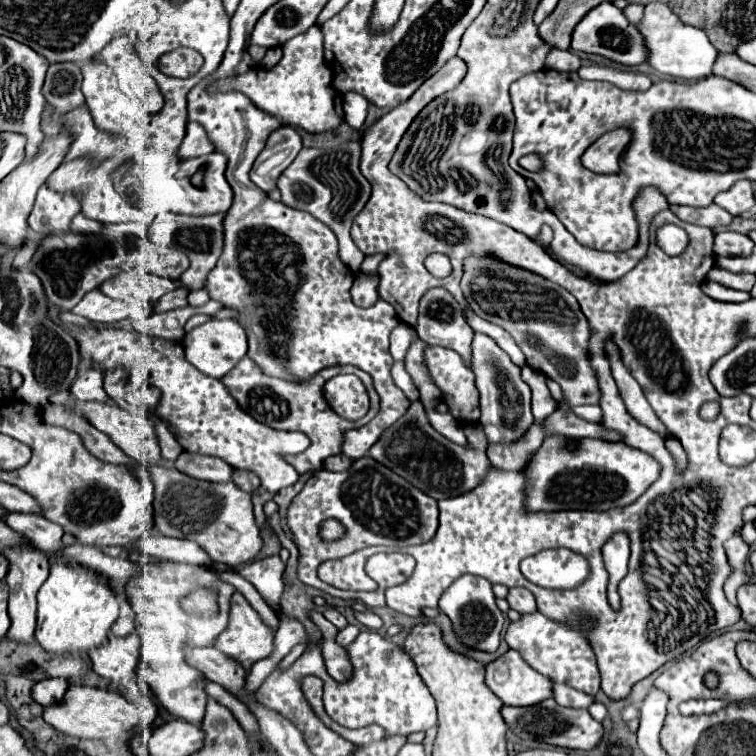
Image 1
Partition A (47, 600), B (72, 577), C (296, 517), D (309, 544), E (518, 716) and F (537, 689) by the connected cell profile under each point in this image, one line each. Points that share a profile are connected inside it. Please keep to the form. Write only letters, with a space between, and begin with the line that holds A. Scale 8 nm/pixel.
A B
C D
E
F

